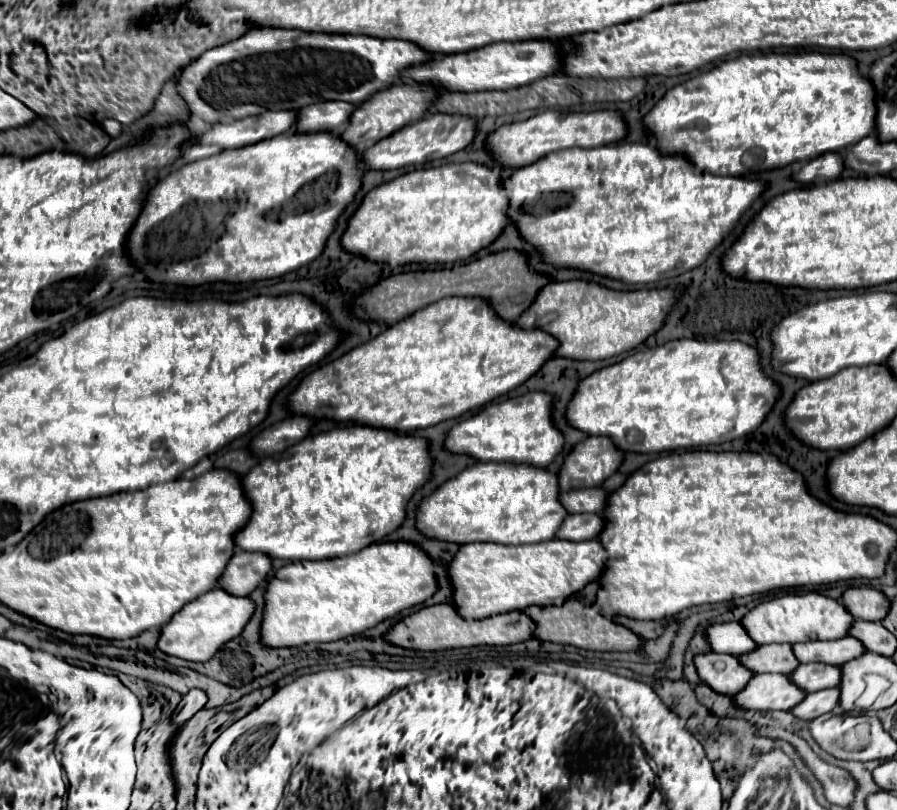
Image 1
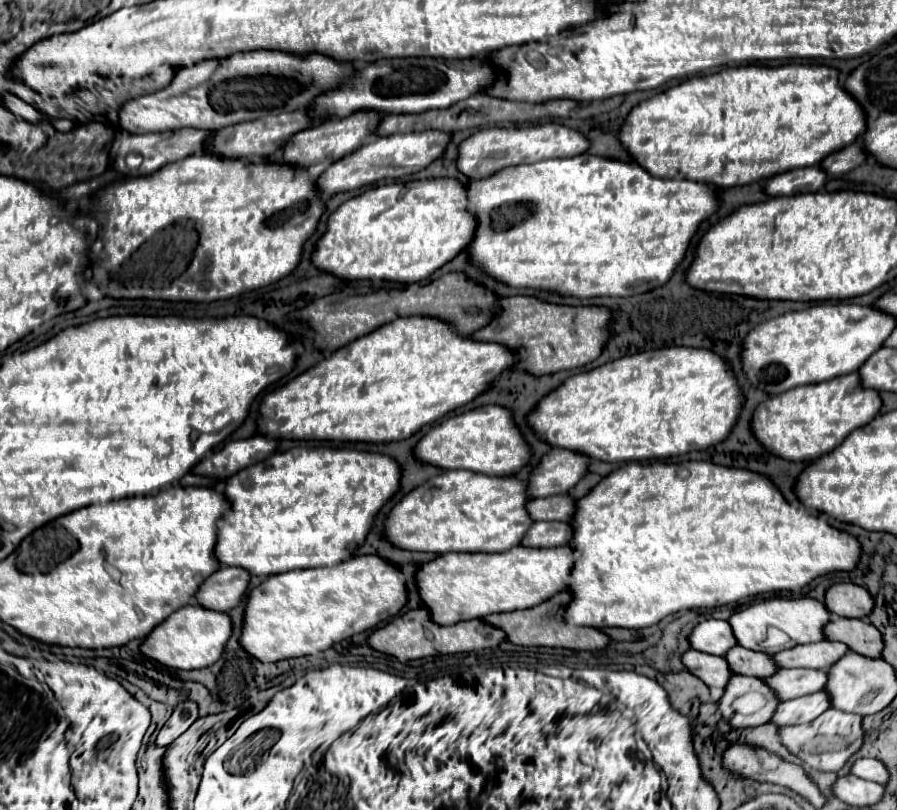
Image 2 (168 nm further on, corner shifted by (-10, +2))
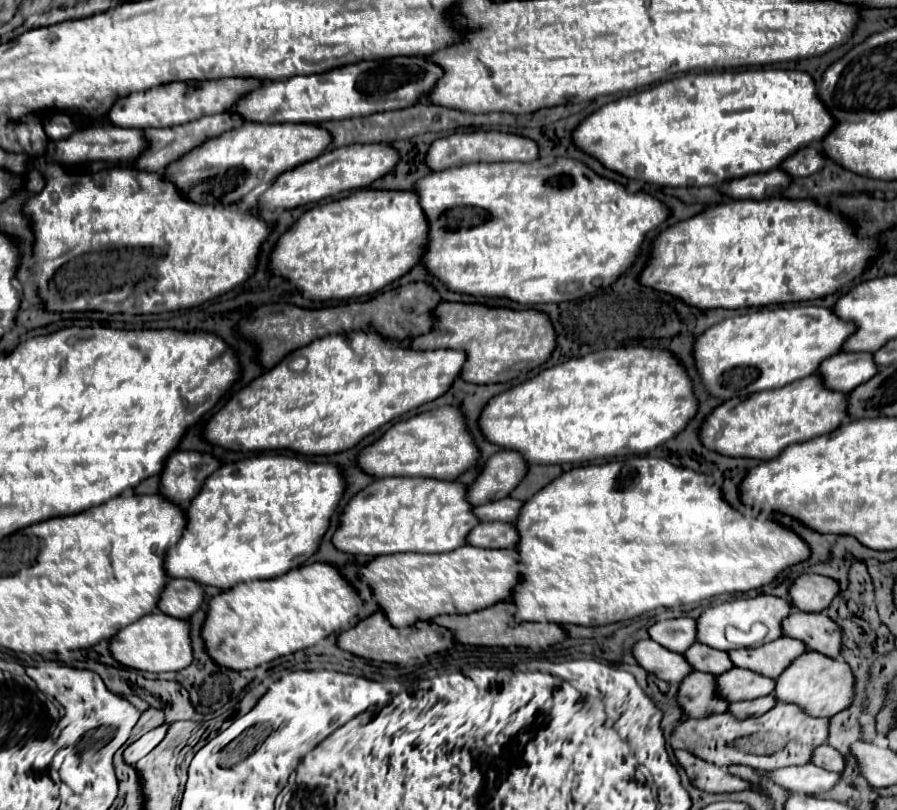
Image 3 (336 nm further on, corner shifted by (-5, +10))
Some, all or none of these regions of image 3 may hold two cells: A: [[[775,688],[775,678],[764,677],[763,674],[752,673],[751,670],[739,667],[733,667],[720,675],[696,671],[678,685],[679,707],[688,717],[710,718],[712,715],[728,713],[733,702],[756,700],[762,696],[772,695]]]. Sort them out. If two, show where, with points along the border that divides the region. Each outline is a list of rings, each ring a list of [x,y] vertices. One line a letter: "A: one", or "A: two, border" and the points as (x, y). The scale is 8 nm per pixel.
A: two, border (716, 675), (717, 691), (730, 703)

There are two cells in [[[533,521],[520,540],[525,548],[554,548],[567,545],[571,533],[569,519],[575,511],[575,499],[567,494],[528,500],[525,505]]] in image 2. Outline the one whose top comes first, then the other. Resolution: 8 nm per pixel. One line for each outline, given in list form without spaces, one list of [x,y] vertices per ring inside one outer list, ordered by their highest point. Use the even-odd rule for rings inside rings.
[[[567,494],[536,498],[528,500],[525,509],[533,522],[565,522],[574,515],[575,499]]]
[[[533,522],[520,540],[525,548],[554,548],[567,545],[571,525],[565,522]]]

